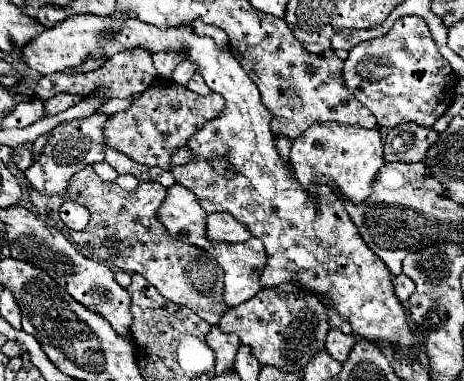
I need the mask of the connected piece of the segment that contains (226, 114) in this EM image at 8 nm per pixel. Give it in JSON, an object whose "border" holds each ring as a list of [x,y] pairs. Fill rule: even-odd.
{"border":[[[70,16],[30,40],[30,44],[22,48],[22,60],[32,70],[46,76],[76,68],[86,56],[104,54],[110,58],[112,54],[130,48],[146,48],[150,52],[188,50],[188,58],[198,64],[198,72],[208,88],[222,94],[226,106],[220,118],[204,124],[204,128],[188,140],[186,146],[194,152],[194,160],[172,168],[176,182],[198,196],[204,212],[228,212],[244,224],[252,236],[258,236],[264,242],[268,256],[260,276],[264,288],[296,282],[310,292],[320,292],[332,302],[340,316],[350,322],[360,338],[390,348],[408,348],[410,360],[418,358],[420,346],[416,342],[416,330],[408,326],[406,308],[394,296],[392,276],[386,264],[374,256],[358,236],[344,204],[332,194],[330,186],[310,184],[310,188],[304,190],[296,182],[290,162],[284,162],[276,150],[274,134],[270,130],[272,114],[262,104],[256,84],[242,70],[238,60],[228,50],[220,50],[212,38],[198,36],[192,26],[156,28],[140,20],[128,20],[118,34],[104,38],[102,28],[108,24],[112,24],[112,20],[104,16]],[[214,158],[228,160],[236,176],[224,178],[214,172],[210,166],[210,160]]]}

